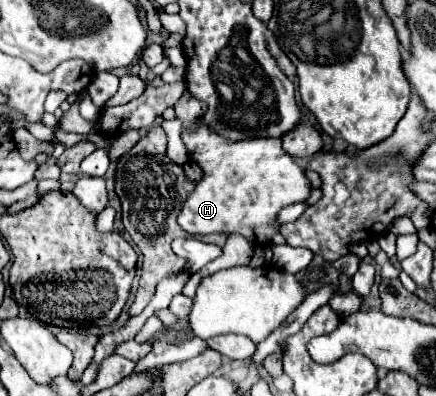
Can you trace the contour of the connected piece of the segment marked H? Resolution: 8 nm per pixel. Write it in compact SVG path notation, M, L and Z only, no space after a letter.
M203 124L197 130L183 126L181 140L189 150L191 162L201 166L203 178L187 196L177 224L189 234L239 234L253 246L271 244L273 234L279 232L279 212L285 206L305 202L311 192L311 182L293 158L281 148L281 138L247 138L229 140L215 134L211 126Z

